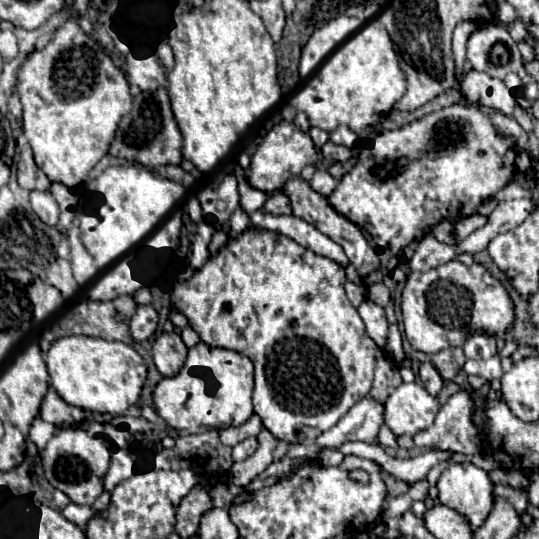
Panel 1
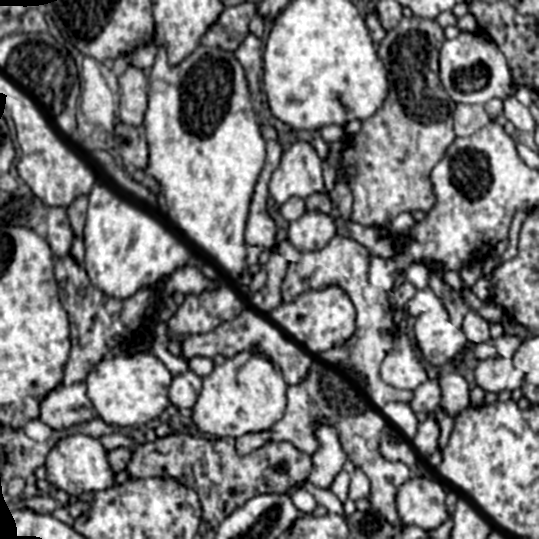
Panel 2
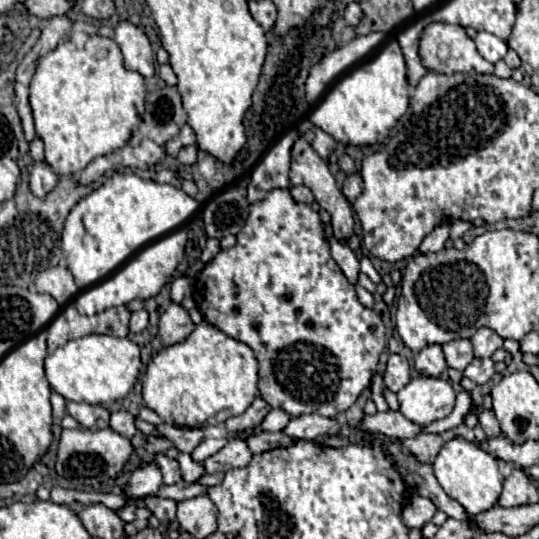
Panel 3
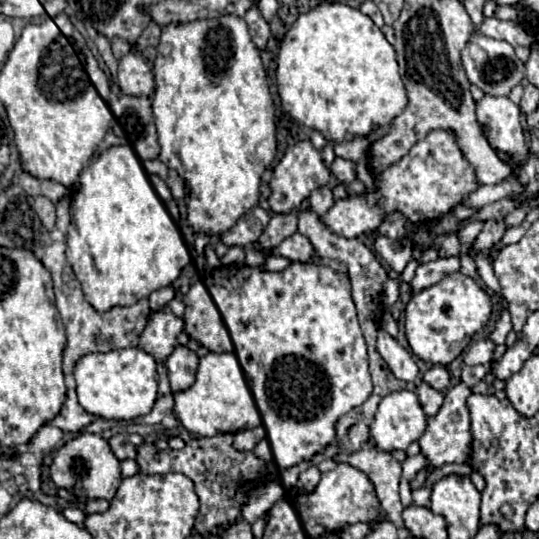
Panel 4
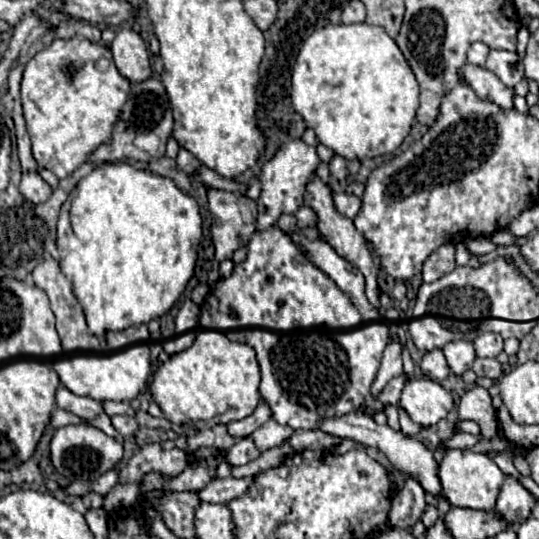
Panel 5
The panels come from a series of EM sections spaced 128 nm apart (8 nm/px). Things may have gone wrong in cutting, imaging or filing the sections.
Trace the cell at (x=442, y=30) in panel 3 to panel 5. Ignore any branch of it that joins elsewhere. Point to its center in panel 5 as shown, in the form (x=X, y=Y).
(x=488, y=86)

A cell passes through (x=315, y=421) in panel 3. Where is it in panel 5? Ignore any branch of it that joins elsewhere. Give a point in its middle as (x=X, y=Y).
(x=408, y=456)

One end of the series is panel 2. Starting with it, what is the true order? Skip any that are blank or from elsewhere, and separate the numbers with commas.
2, 4, 1, 5, 3

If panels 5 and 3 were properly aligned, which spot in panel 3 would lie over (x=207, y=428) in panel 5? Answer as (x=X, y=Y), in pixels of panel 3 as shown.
(x=201, y=427)

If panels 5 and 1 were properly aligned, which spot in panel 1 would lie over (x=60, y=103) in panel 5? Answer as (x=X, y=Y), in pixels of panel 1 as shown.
(x=67, y=106)

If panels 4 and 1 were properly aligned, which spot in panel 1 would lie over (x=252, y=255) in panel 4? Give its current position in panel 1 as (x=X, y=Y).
(x=248, y=239)

